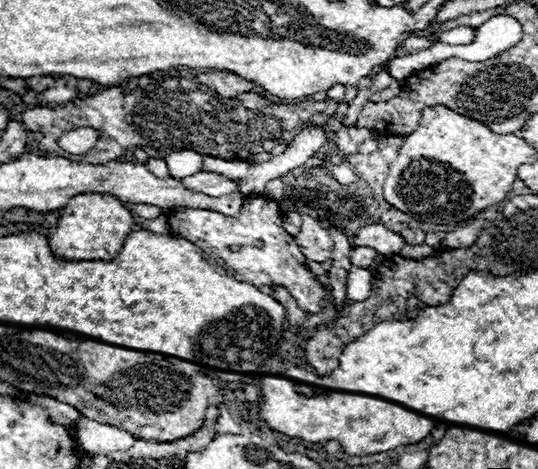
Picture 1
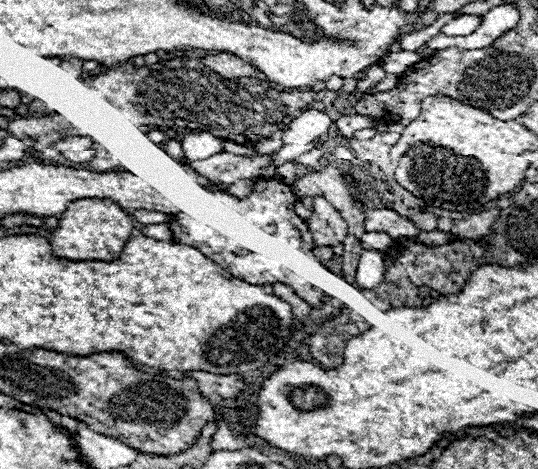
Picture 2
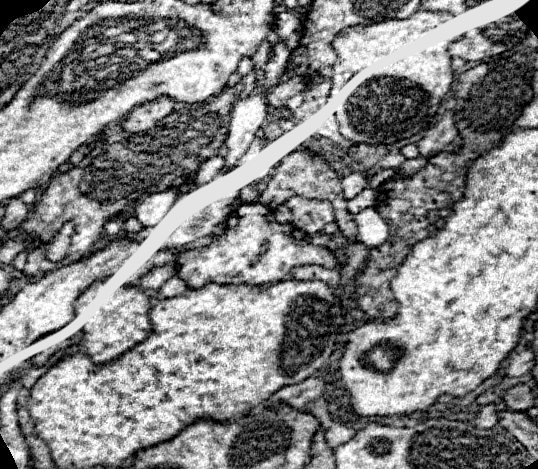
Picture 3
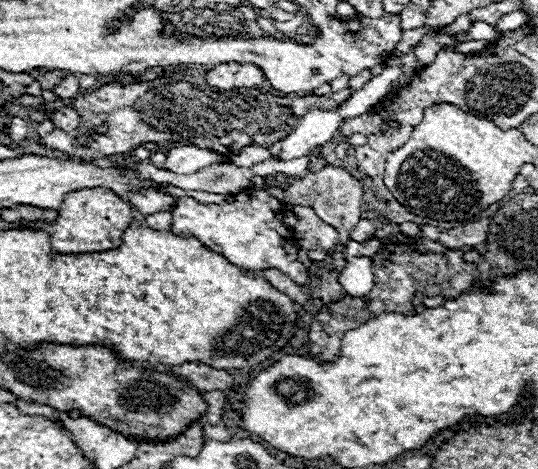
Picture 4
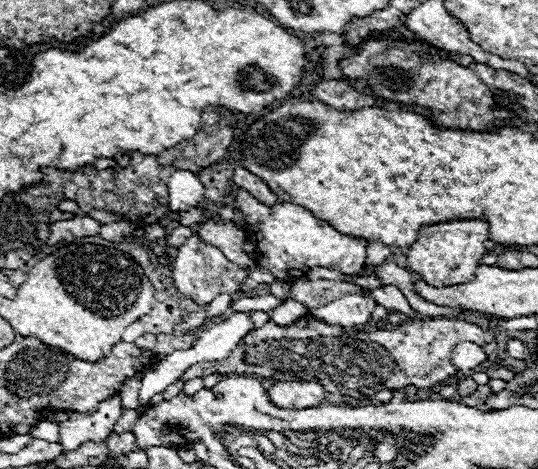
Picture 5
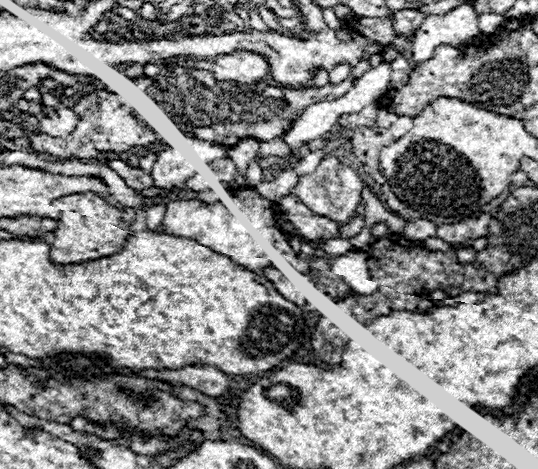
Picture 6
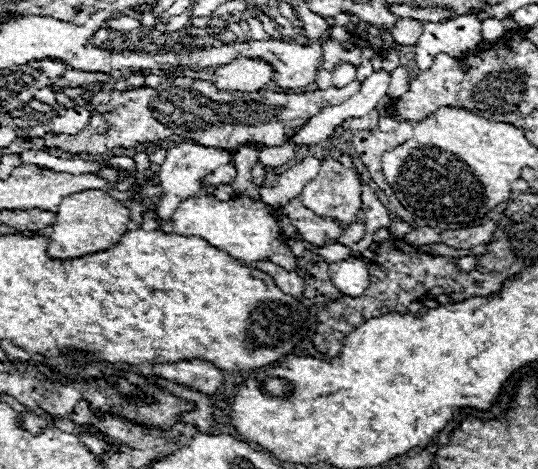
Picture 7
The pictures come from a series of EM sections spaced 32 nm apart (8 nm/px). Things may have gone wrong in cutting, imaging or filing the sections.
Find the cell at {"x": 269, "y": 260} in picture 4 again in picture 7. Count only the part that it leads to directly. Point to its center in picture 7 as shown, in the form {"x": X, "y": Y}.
{"x": 246, "y": 228}

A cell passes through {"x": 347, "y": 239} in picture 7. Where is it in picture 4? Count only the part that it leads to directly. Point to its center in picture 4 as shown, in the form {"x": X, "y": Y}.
{"x": 366, "y": 229}

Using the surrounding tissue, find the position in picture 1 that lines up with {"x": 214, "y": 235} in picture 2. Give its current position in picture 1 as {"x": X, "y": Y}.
{"x": 213, "y": 230}

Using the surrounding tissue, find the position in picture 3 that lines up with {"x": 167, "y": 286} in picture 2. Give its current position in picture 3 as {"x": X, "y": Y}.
{"x": 209, "y": 332}

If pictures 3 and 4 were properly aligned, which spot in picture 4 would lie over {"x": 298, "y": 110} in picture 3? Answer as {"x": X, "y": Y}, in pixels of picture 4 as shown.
{"x": 361, "y": 150}

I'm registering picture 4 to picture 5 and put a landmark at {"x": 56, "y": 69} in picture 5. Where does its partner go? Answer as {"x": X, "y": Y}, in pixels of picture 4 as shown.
{"x": 486, "y": 394}

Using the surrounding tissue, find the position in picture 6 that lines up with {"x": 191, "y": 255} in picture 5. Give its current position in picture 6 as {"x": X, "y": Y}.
{"x": 343, "y": 207}

